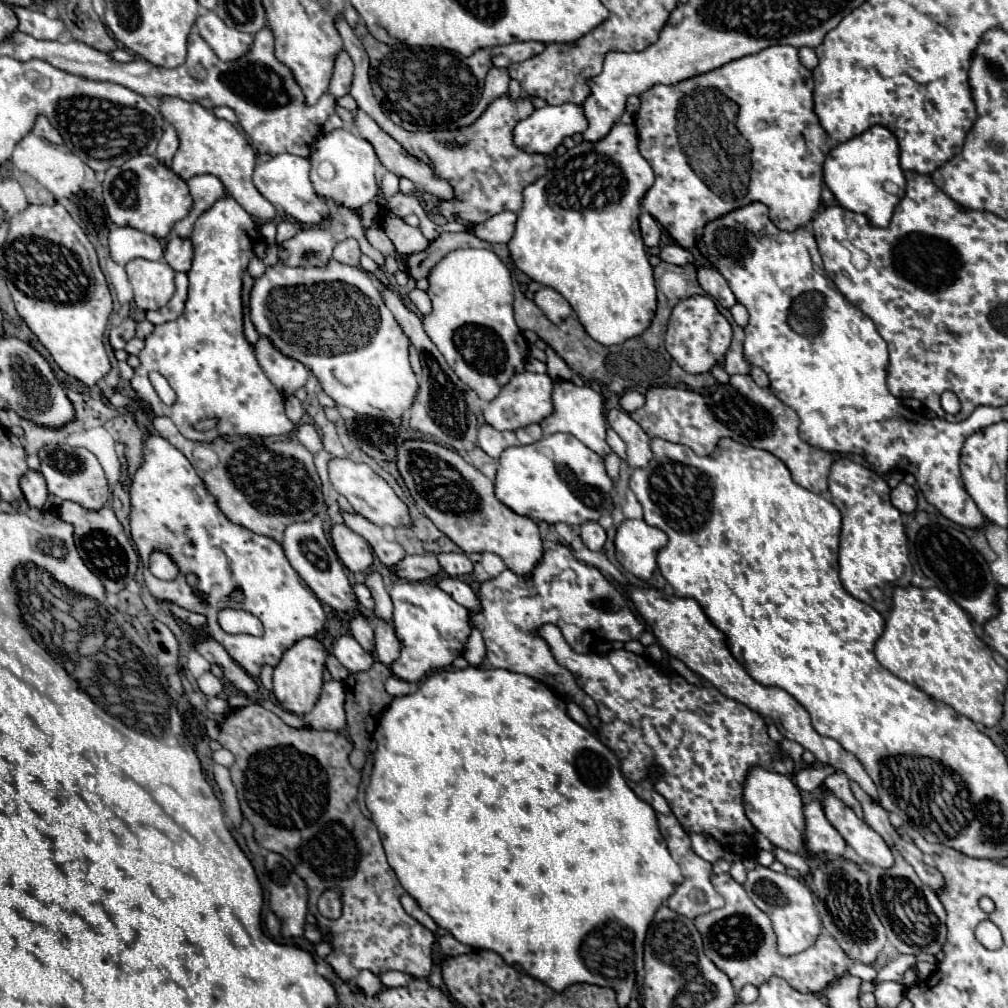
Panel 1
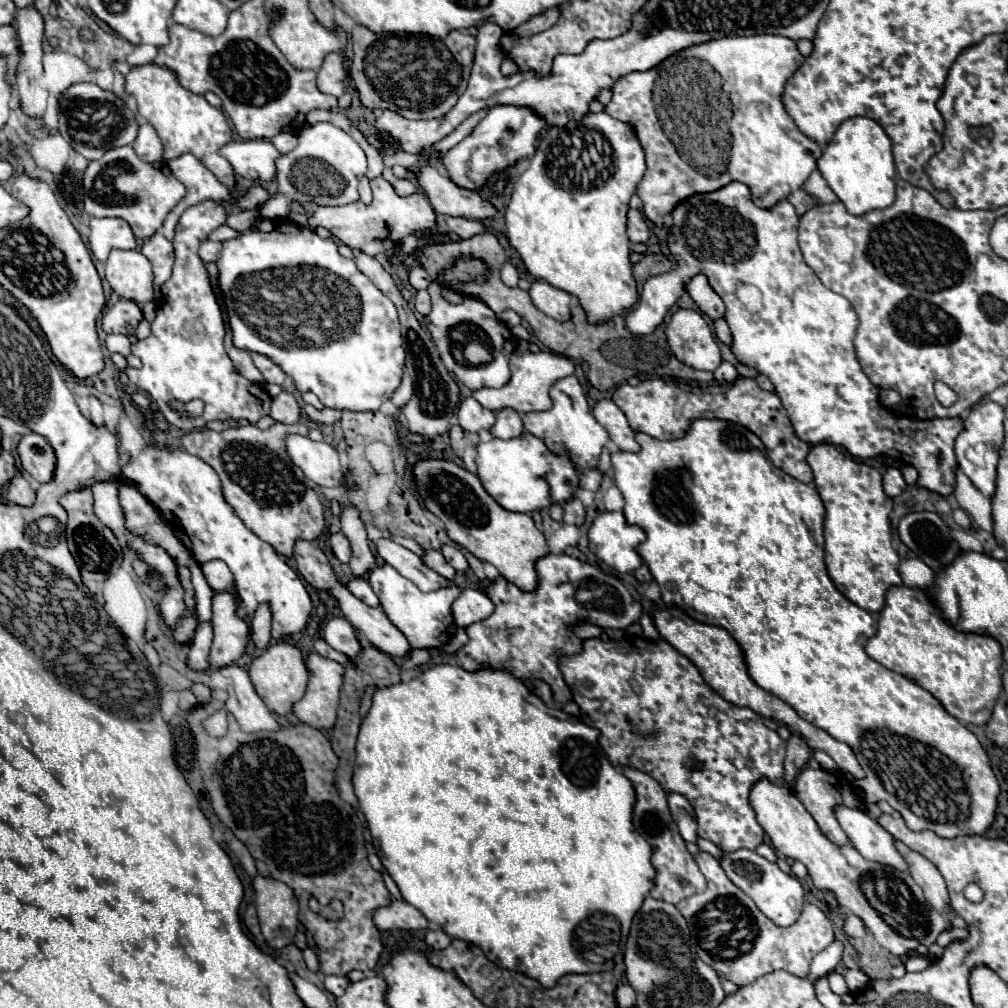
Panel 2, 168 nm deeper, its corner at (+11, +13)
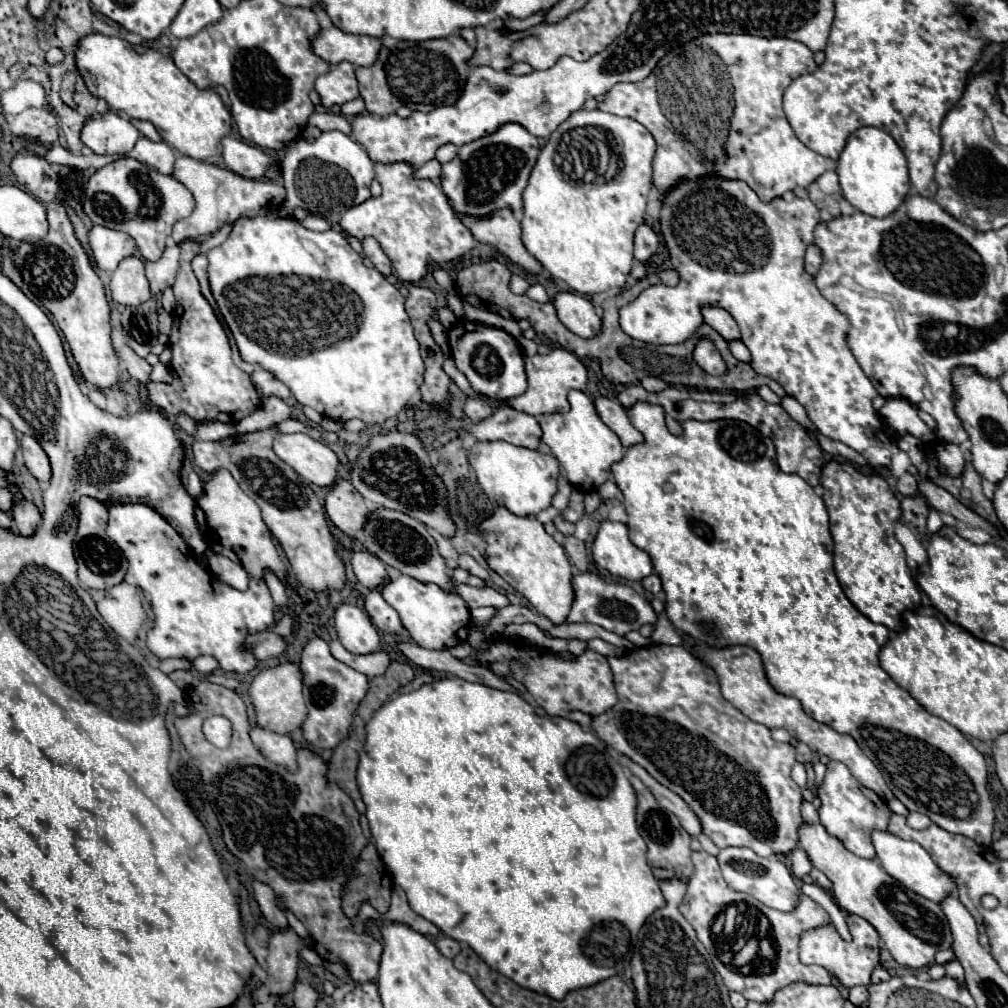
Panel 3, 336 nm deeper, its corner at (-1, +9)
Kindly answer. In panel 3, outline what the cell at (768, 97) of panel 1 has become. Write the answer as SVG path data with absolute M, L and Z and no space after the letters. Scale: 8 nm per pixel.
M706 34L706 36L700 36L700 38L694 38L694 40L690 40L688 44L684 44L684 46L678 46L678 48L674 48L674 50L670 50L660 62L658 62L658 66L654 68L654 72L648 76L648 78L644 78L642 82L620 82L620 84L616 84L608 94L606 94L606 100L604 102L600 102L600 110L604 110L604 112L610 112L610 114L616 114L616 116L624 116L624 118L632 118L632 120L636 120L636 122L640 122L652 136L654 136L654 140L656 140L656 156L654 156L654 162L652 162L652 166L654 166L654 186L658 188L658 192L660 192L660 202L664 200L664 194L668 194L668 190L672 190L672 186L676 186L676 182L684 182L684 180L696 180L696 178L704 178L704 176L714 176L714 174L718 174L720 178L728 178L728 180L742 180L742 182L746 182L758 196L760 196L760 200L762 202L770 202L772 198L780 198L784 192L790 192L790 190L794 190L796 186L802 186L802 188L806 188L806 186L810 186L812 182L816 182L818 180L818 176L822 176L826 170L832 170L834 168L834 162L830 160L830 158L826 158L826 156L820 156L818 152L814 152L814 150L810 150L808 146L804 146L798 138L796 138L796 134L794 134L794 130L792 130L792 126L790 126L790 122L788 122L788 118L786 118L786 114L784 114L784 110L782 110L782 94L784 94L784 90L790 86L790 82L794 80L794 78L798 78L798 76L804 76L804 74L810 74L810 72L814 72L818 66L816 66L816 62L812 60L812 50L808 50L808 46L804 46L802 42L796 42L796 40L790 40L790 38L760 38L760 36L750 36L750 34Z

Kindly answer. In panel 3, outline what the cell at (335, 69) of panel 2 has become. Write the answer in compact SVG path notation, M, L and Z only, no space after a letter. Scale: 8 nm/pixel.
M340 62L332 66L328 74L316 80L316 92L320 94L326 108L332 104L344 104L354 100L358 96L354 66L350 62Z

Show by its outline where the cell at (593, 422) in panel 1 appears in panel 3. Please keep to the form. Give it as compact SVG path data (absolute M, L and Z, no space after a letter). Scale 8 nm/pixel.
M582 390L568 392L570 410L566 414L544 414L540 418L542 442L550 446L552 454L558 458L560 466L566 470L568 480L582 492L592 492L610 480L610 466L624 456L624 446L620 438L600 420L594 402Z

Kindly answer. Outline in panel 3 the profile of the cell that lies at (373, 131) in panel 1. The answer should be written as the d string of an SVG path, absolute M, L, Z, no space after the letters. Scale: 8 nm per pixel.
M496 210L488 214L488 218L460 214L460 220L482 244L498 248L506 258L520 264L528 272L540 272L540 264L528 254L520 240L520 222L512 216L512 210Z

